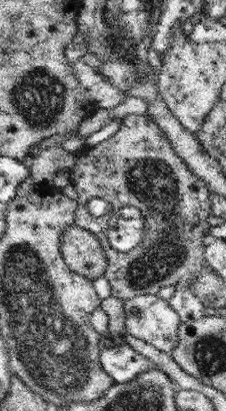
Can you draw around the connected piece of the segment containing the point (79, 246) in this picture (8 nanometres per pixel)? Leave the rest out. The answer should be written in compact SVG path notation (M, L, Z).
M73 225L68 227L61 239L61 252L75 273L94 282L103 277L107 260L101 242L88 230Z

